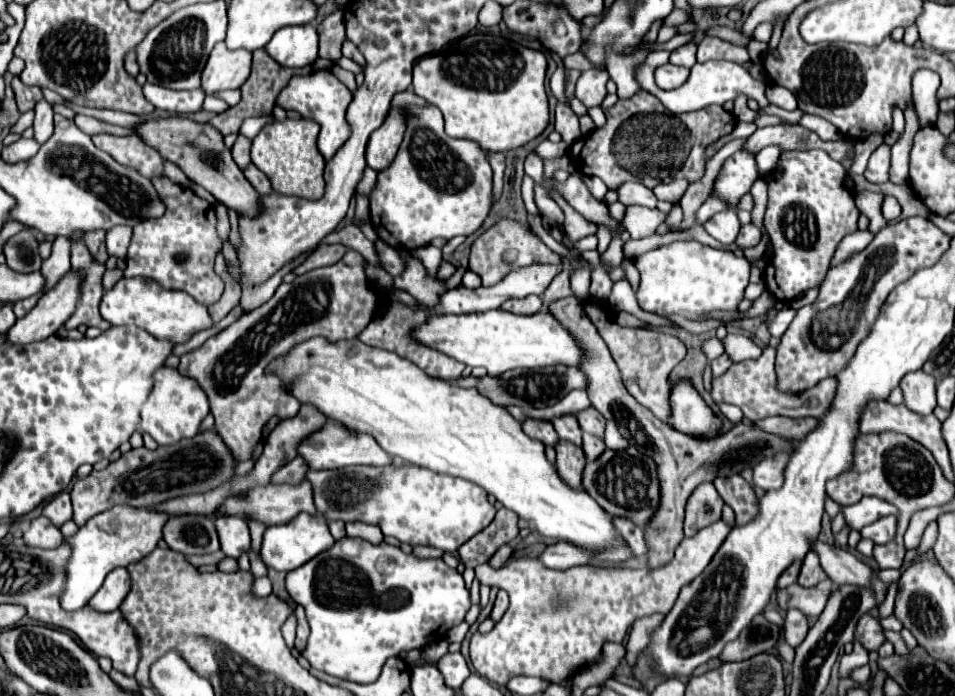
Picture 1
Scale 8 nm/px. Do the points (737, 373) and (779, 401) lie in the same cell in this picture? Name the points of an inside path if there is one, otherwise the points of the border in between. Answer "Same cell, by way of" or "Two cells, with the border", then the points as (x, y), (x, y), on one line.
Same cell, by way of (760, 388)

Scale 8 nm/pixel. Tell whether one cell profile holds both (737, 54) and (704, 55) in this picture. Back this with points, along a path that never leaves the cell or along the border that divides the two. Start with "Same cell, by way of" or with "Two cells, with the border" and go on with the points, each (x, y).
Same cell, by way of (720, 51)

